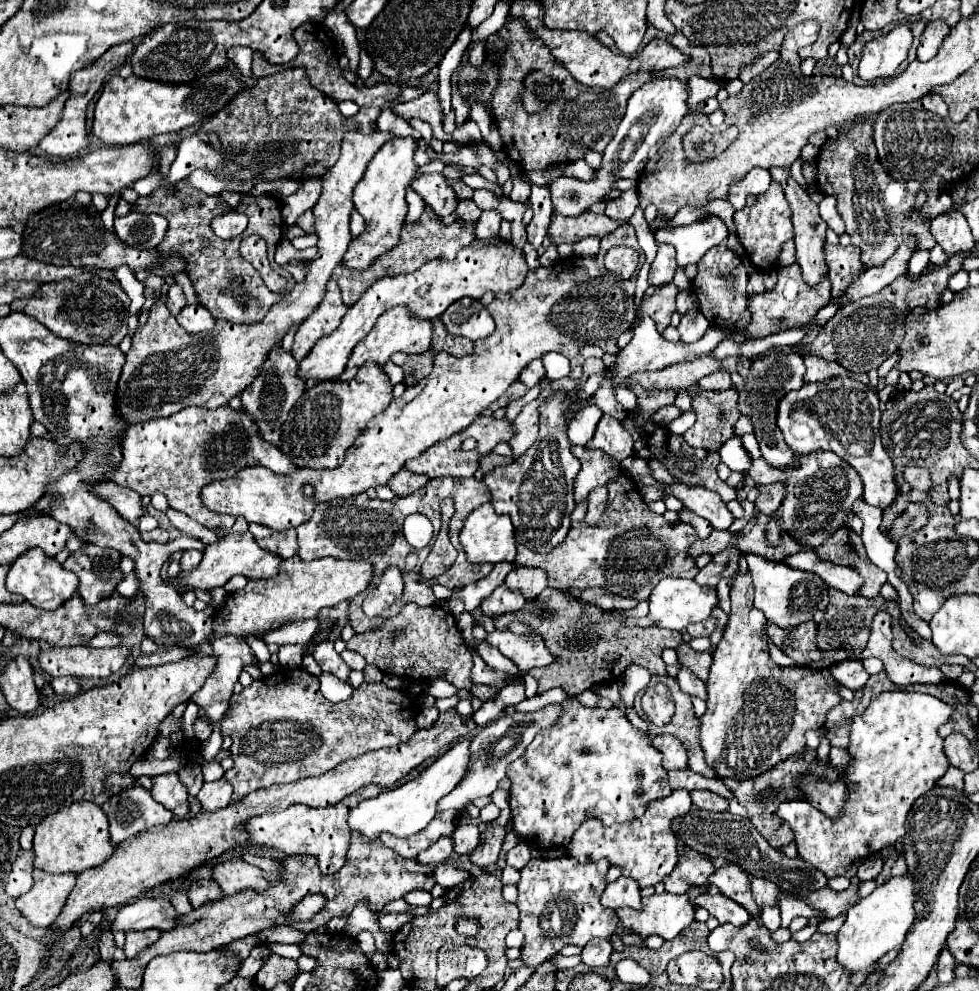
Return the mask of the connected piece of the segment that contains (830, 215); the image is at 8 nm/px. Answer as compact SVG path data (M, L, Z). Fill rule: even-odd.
M825 195L818 205L819 214L828 227L838 236L845 233L845 224L836 210L836 200L833 196Z

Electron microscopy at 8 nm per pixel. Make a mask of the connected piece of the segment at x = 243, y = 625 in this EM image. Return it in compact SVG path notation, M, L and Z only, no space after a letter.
M299 556L287 558L279 578L249 580L243 590L229 594L227 602L215 610L215 632L233 634L243 638L245 634L263 636L273 622L307 620L315 618L325 606L337 606L343 600L351 600L359 592L365 592L373 580L373 564L369 560L339 560L339 558L315 558L301 560Z

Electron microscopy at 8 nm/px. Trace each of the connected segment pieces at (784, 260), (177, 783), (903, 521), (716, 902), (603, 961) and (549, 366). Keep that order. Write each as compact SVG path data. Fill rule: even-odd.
M789 240L789 242L785 242L783 248L781 248L781 254L779 254L779 258L777 258L777 266L781 268L781 266L793 264L793 262L795 262L795 244L793 244L793 240Z
M175 772L153 776L151 794L157 802L161 802L167 810L171 810L177 818L187 816L187 812L189 812L187 786L179 780L179 776Z
M911 502L907 506L907 512L903 512L895 522L893 522L893 530L895 532L883 532L889 540L893 538L901 538L905 534L909 534L909 530L919 530L921 526L925 526L929 520L927 514L927 506L923 502Z
M721 892L701 894L699 898L695 898L695 906L707 908L709 914L719 920L719 924L731 922L735 926L743 926L743 924L747 924L753 918L741 904L737 904L731 898L725 898Z
M595 940L589 942L583 950L581 950L581 960L583 964L591 966L591 968L603 968L609 964L609 956L611 956L611 944L607 940Z
M547 352L541 356L541 362L547 370L547 378L551 378L551 380L559 380L569 374L569 360L563 354Z

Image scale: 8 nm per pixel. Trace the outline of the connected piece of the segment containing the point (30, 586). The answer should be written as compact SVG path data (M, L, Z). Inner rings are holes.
M31 548L25 554L21 554L9 568L7 574L7 590L21 594L27 602L31 602L37 608L43 610L55 610L59 608L65 600L69 600L75 590L77 590L79 582L77 576L69 570L65 570L55 558L49 558L41 548Z

